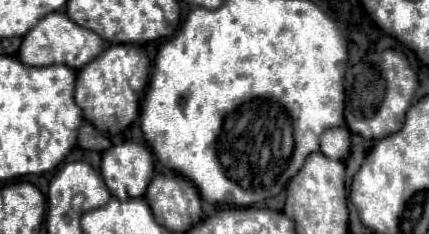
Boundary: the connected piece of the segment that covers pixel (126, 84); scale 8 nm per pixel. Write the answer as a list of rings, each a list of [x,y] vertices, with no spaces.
[[[110,45],[78,71],[76,103],[96,129],[116,135],[138,117],[139,99],[147,88],[151,63],[140,45]]]

